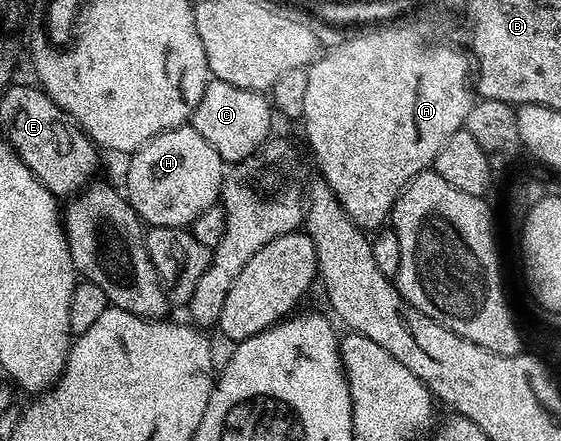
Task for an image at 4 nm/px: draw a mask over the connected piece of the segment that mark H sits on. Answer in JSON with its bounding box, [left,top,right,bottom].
[124,124,227,227]

